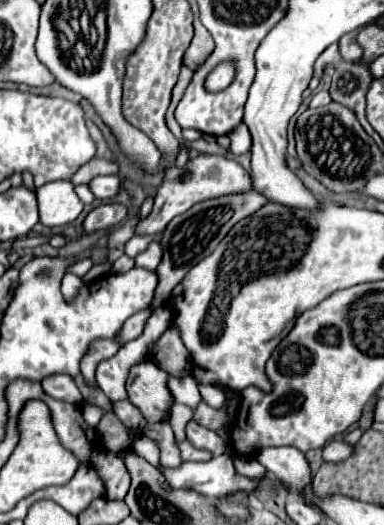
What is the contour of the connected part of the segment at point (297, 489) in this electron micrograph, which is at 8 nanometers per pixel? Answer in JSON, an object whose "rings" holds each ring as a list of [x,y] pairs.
{"rings":[[[266,447],[260,449],[254,457],[266,467],[266,471],[282,479],[296,495],[302,497],[304,487],[310,485],[312,475],[308,461],[296,447]]]}

